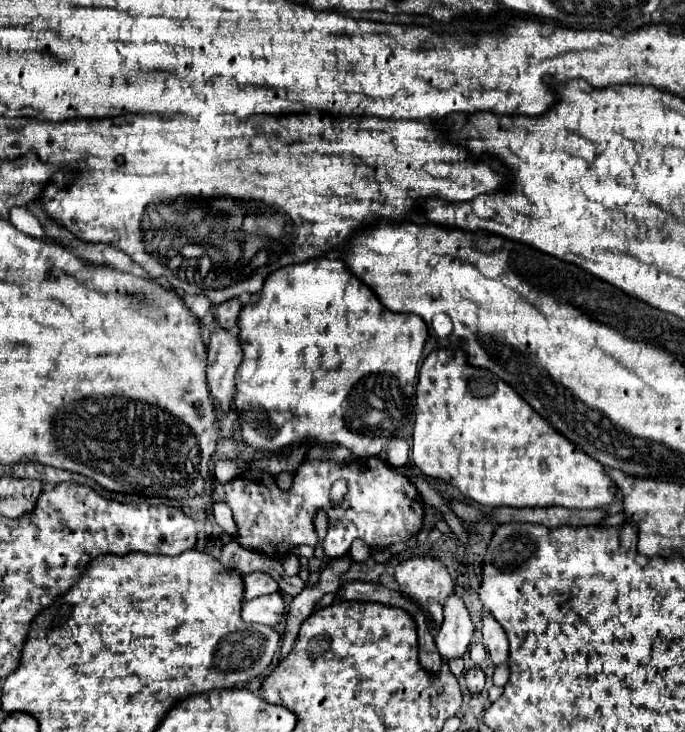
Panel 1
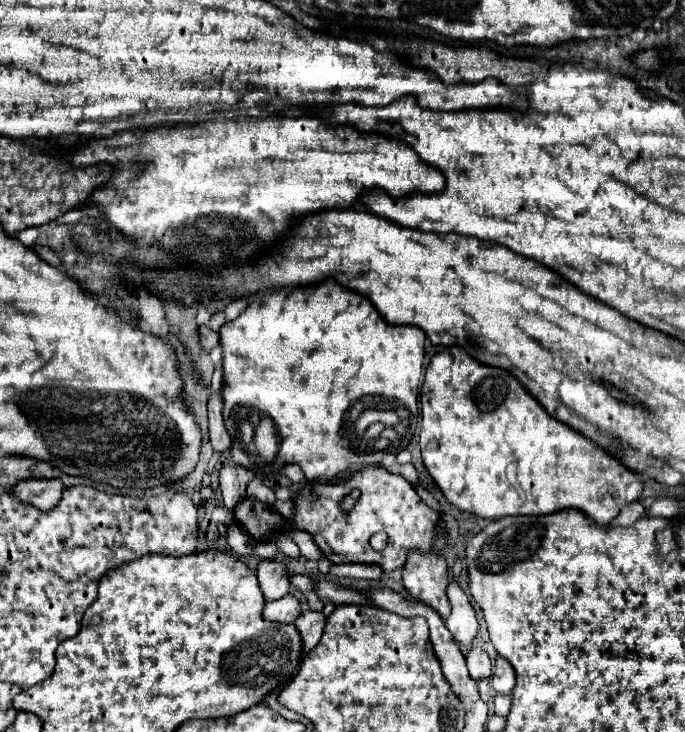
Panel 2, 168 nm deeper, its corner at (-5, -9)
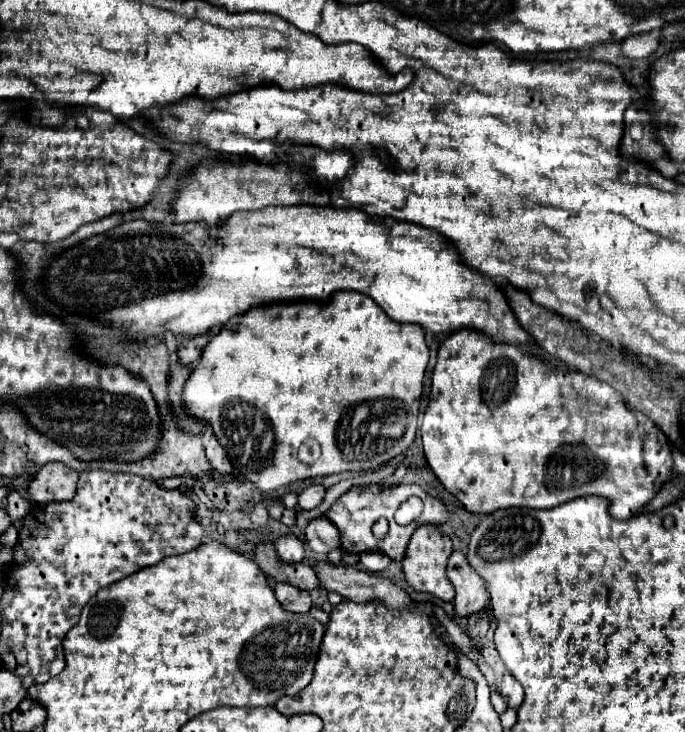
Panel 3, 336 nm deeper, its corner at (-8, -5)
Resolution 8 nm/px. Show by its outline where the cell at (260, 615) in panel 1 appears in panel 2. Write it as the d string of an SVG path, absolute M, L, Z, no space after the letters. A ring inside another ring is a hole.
M287 594L283 600L267 602L263 608L263 618L269 622L281 622L281 624L293 624L295 618L301 614L299 602L295 596Z

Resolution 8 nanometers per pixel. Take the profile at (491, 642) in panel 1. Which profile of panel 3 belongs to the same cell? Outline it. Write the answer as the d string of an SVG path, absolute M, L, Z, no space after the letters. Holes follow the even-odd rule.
M504 674L500 694L506 700L508 708L514 708L514 710L518 710L520 704L522 704L522 700L524 700L524 690L522 690L520 682L512 674Z

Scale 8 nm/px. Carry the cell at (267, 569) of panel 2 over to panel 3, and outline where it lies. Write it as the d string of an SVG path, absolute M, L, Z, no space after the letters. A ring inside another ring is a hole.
M294 534L280 536L274 542L274 546L276 546L278 554L280 554L280 560L286 562L286 564L296 564L296 562L304 560L304 544Z

